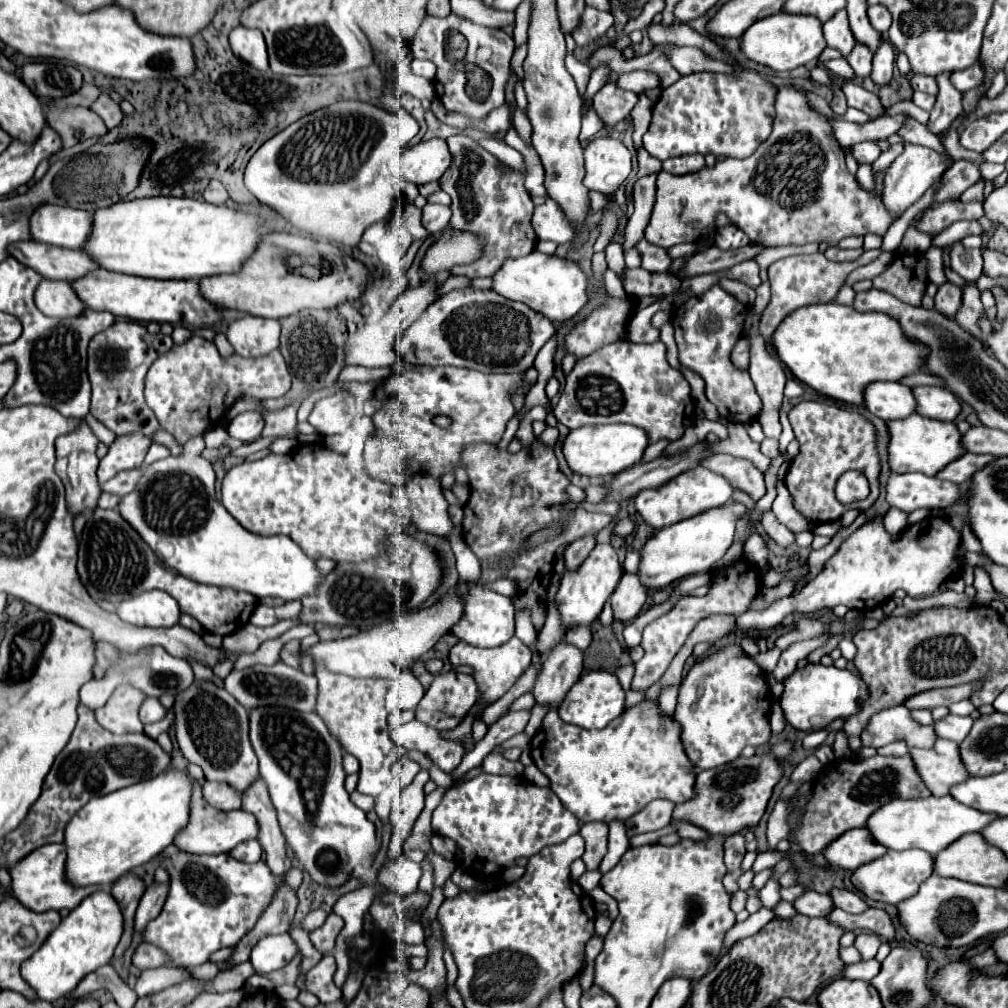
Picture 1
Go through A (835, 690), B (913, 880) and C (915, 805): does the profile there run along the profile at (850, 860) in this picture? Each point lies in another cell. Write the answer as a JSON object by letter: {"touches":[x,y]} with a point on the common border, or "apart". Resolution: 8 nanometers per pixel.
{"A":"apart","B":{"touches":[869,860]},"C":{"touches":[873,840]}}

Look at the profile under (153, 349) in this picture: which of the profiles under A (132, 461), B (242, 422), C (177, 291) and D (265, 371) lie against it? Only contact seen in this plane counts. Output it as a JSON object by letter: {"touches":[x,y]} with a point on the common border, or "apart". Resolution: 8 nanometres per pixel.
{"A":{"touches":[135,432]},"B":"apart","C":{"touches":[131,319]},"D":{"touches":[144,387]}}

